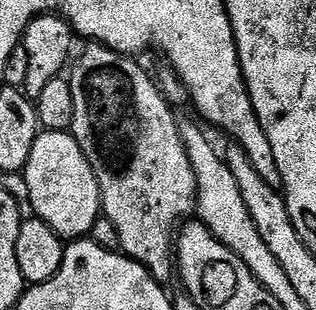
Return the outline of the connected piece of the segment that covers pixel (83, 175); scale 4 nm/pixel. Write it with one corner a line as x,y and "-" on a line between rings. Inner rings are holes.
41,131
24,168
26,187
30,191
32,213
45,221
61,239
84,239
102,215
98,179
71,132

